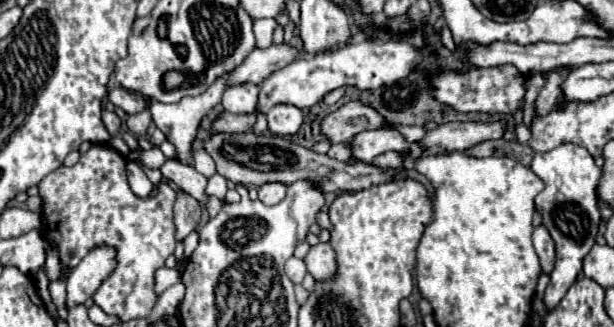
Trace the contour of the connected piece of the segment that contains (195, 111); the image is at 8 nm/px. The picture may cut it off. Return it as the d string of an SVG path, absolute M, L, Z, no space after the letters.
M227 74L217 78L217 82L213 86L209 86L207 92L199 94L197 98L183 98L181 102L175 102L175 104L163 104L163 102L153 102L151 104L151 118L153 118L153 124L165 134L165 138L175 146L177 150L177 156L175 160L179 160L181 164L185 166L193 166L193 140L197 138L197 130L199 130L199 124L201 120L221 102L221 94L225 90L225 80L227 80Z

